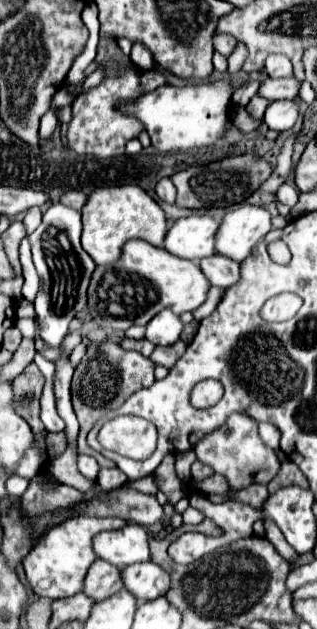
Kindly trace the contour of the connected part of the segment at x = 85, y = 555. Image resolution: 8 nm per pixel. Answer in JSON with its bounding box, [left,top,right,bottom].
[24,516,126,600]

